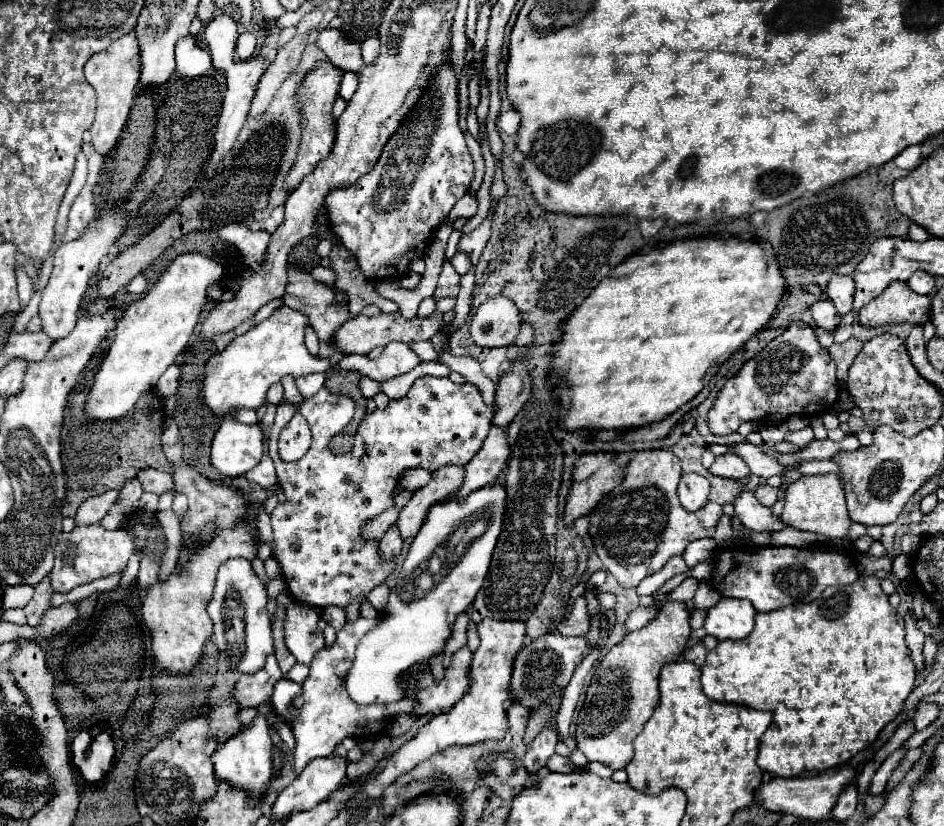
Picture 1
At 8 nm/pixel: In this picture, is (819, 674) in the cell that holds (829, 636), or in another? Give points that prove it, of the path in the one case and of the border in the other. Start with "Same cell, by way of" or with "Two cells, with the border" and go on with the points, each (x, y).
Same cell, by way of (813, 643), (816, 659)

